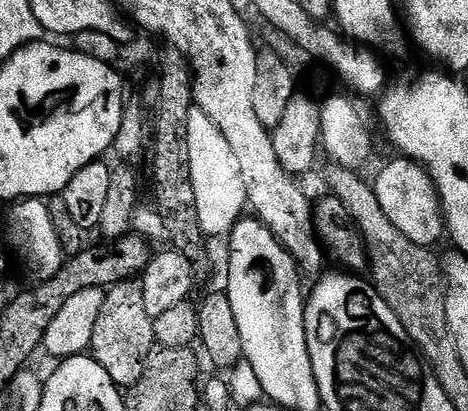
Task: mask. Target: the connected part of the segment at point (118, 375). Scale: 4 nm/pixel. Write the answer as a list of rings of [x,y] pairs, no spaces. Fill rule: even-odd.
[[[138,281],[119,282],[104,293],[101,316],[97,316],[97,324],[93,328],[89,354],[97,360],[97,364],[101,364],[101,368],[105,368],[105,372],[109,372],[109,380],[113,380],[115,386],[130,388],[133,384],[137,384],[137,380],[141,380],[141,372],[145,372],[145,364],[157,346],[153,332],[154,323],[155,319],[149,316],[149,312],[145,312],[145,292]]]

